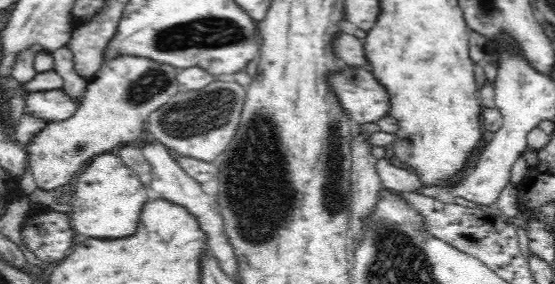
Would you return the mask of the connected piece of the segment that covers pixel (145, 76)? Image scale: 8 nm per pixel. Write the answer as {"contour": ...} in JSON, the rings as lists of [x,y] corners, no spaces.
{"contour":[[[122,56],[108,60],[88,80],[84,101],[77,106],[74,116],[48,124],[28,147],[22,148],[27,153],[37,187],[54,190],[66,185],[94,156],[137,140],[148,115],[180,92],[177,71],[172,66],[158,65],[146,58]]]}

